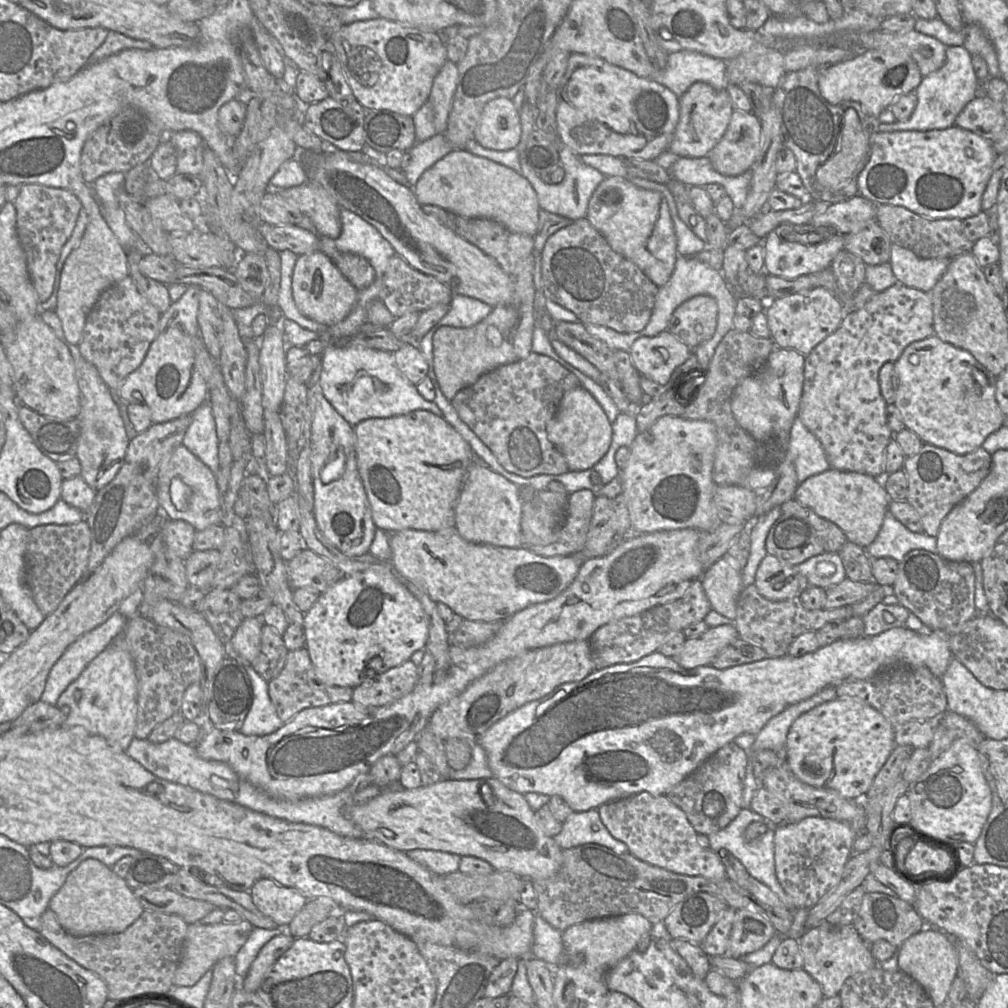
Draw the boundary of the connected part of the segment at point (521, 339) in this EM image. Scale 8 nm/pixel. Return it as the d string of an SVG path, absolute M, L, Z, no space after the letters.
M529 256L521 262L515 272L509 274L513 281L513 294L508 302L492 308L490 314L481 322L467 328L440 327L433 335L433 369L440 389L451 401L462 389L475 383L482 375L505 364L526 358L531 352L533 330L535 327L533 285L534 258Z

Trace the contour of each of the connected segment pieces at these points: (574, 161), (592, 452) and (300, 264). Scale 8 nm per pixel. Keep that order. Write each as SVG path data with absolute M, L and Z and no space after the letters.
M525 102L519 112L522 132L520 142L516 148L519 152L521 175L529 181L535 190L540 209L565 218L569 218L572 221L580 218L586 218L588 202L597 186L604 180L605 176L593 167L583 163L580 156L575 154L570 148L565 145L561 145L561 147L558 149L558 155L559 165L563 167L565 172L564 179L558 184L544 183L539 175L526 162L524 153L527 138L535 129L537 107L531 106Z
M583 386L567 391L546 426L548 439L565 458L570 471L591 469L607 453L612 439L612 423L593 395Z
M322 251L300 255L292 275L292 295L299 311L326 326L346 318L355 306L358 290L342 275L332 260Z

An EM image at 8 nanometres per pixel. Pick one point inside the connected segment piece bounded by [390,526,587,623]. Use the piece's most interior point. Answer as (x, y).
(483, 583)

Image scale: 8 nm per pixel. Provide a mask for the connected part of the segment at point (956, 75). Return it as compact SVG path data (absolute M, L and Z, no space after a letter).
M946 50L944 65L937 71L923 77L921 83L915 89L917 105L909 119L905 121L878 125L878 132L891 132L894 130L927 131L932 129L944 129L955 123L957 115L974 98L979 95L979 80L989 78L986 61L980 56L972 56L969 53Z

